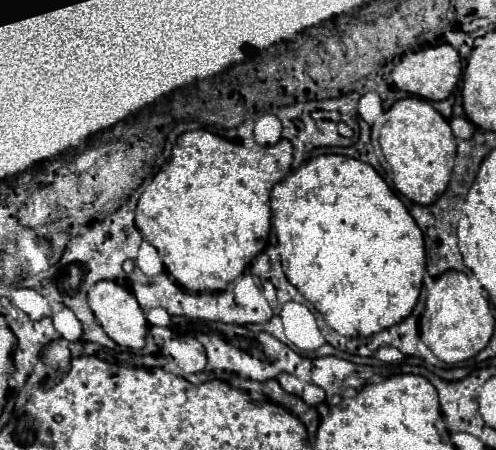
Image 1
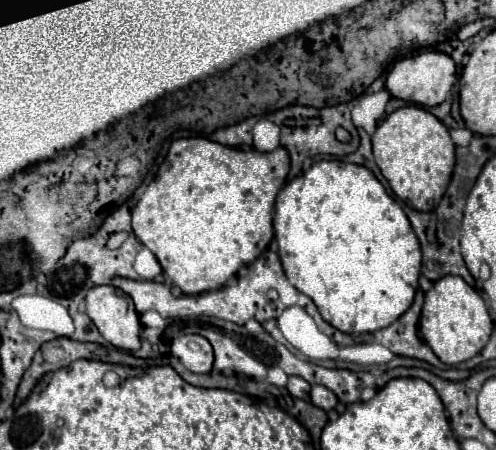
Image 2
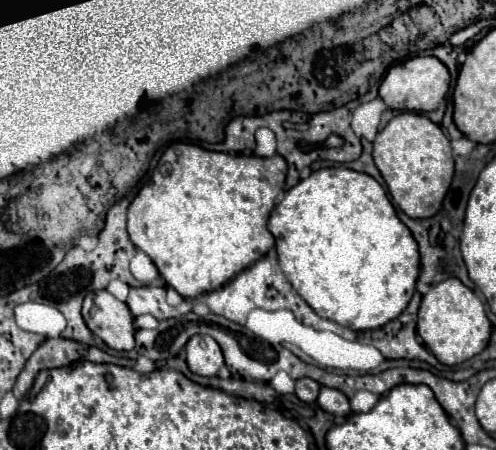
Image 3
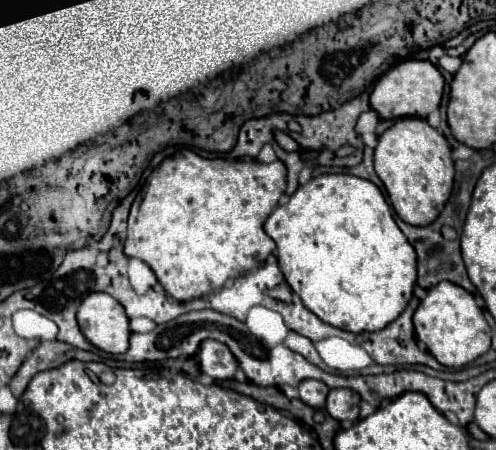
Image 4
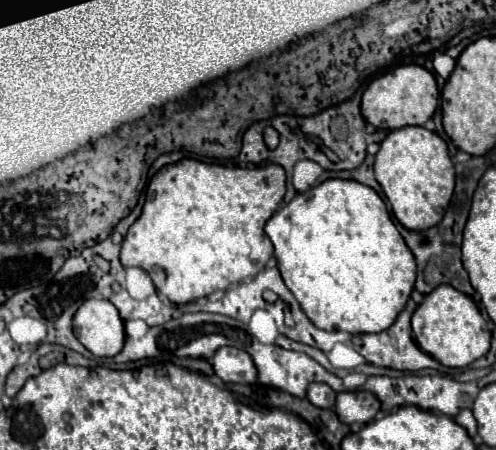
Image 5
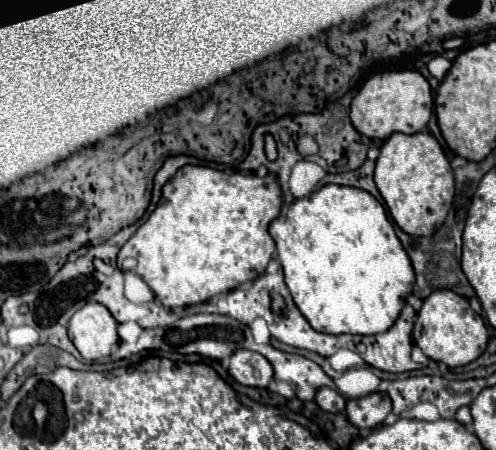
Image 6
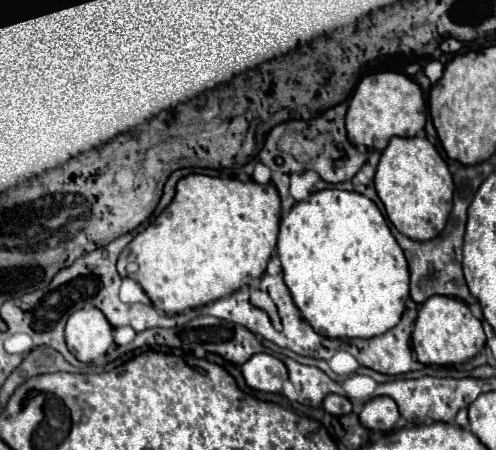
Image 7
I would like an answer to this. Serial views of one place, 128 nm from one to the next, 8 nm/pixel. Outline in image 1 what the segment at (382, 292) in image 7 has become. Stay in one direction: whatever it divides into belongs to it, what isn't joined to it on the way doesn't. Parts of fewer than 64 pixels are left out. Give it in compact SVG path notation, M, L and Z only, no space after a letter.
M316 156L312 158L308 164L304 164L302 168L298 168L296 172L292 172L284 182L280 182L274 192L272 192L272 212L274 212L274 234L278 238L278 254L282 258L282 266L286 272L286 278L302 292L302 296L306 300L310 300L318 312L324 316L326 324L336 330L342 336L372 336L374 332L380 332L384 328L394 326L398 320L406 318L412 308L414 302L418 298L418 292L422 288L422 272L424 272L424 240L422 240L422 232L416 226L414 218L408 214L408 210L404 208L404 204L388 190L388 184L384 182L384 178L366 162L360 162L356 158L346 158L346 156Z

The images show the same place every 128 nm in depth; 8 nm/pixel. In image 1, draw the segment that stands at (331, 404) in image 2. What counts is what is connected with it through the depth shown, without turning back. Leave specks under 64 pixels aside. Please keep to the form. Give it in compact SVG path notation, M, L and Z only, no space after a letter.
M306 384L302 398L304 398L308 404L312 404L312 406L316 406L316 404L328 400L324 388L320 388L320 386L316 386L316 384Z

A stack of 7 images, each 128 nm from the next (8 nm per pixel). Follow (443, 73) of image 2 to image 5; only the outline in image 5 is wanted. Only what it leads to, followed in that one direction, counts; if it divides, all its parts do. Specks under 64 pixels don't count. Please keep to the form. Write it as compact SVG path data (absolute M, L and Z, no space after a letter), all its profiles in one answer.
M400 66L376 80L362 94L360 112L368 124L378 130L396 130L404 126L424 126L438 106L438 84L422 66Z

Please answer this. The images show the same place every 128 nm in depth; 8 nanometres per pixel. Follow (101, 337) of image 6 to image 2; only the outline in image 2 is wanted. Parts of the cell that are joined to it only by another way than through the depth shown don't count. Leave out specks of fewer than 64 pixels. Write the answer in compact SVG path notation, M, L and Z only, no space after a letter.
M96 286L86 294L86 314L100 334L120 350L140 348L140 320L132 298L114 286Z

